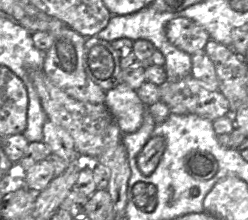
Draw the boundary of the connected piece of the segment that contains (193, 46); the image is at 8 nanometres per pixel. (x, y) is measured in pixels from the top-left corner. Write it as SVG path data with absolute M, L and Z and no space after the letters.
M179 17L172 19L166 28L169 42L191 56L203 50L210 40L209 33L191 19Z

